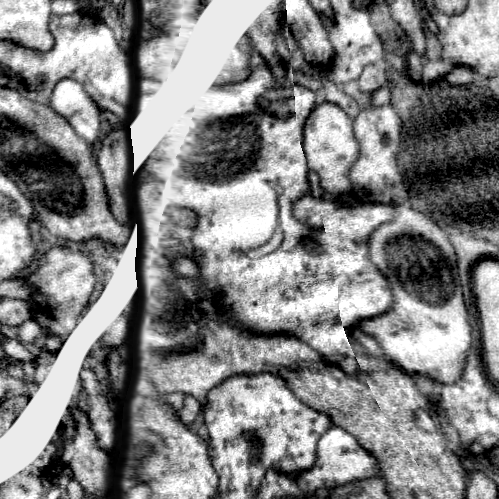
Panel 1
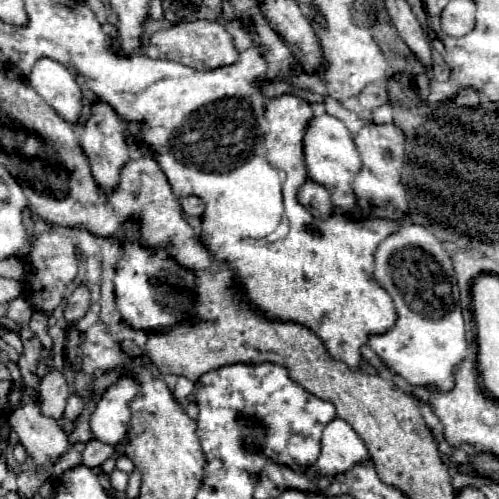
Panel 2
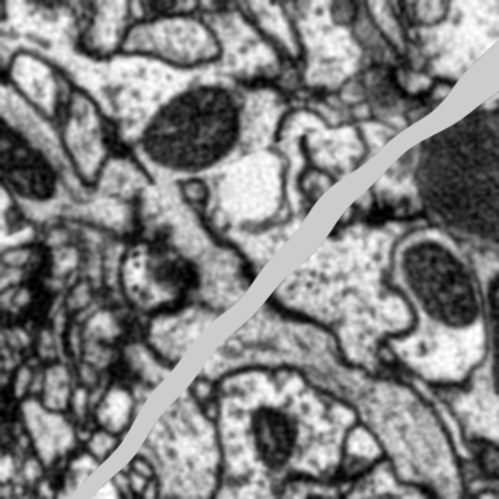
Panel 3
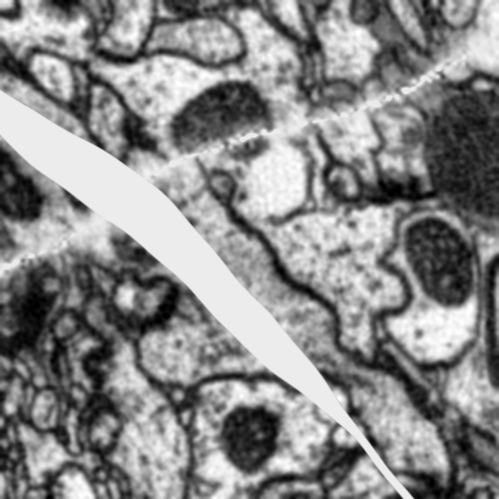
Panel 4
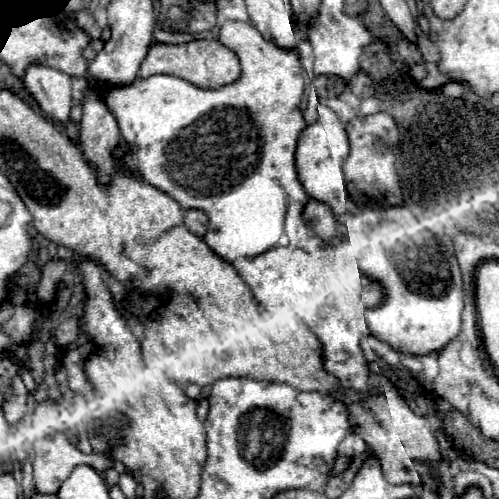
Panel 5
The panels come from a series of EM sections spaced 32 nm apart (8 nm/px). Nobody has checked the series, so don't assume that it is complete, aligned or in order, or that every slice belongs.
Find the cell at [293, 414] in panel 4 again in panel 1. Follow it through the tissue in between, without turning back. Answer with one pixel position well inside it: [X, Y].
[250, 424]

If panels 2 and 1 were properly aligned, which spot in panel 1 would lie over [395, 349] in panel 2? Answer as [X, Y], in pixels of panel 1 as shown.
[389, 331]

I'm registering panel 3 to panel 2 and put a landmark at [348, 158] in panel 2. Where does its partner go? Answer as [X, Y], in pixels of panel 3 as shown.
[352, 146]

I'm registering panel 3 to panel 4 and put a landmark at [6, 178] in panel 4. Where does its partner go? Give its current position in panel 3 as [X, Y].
[18, 155]

